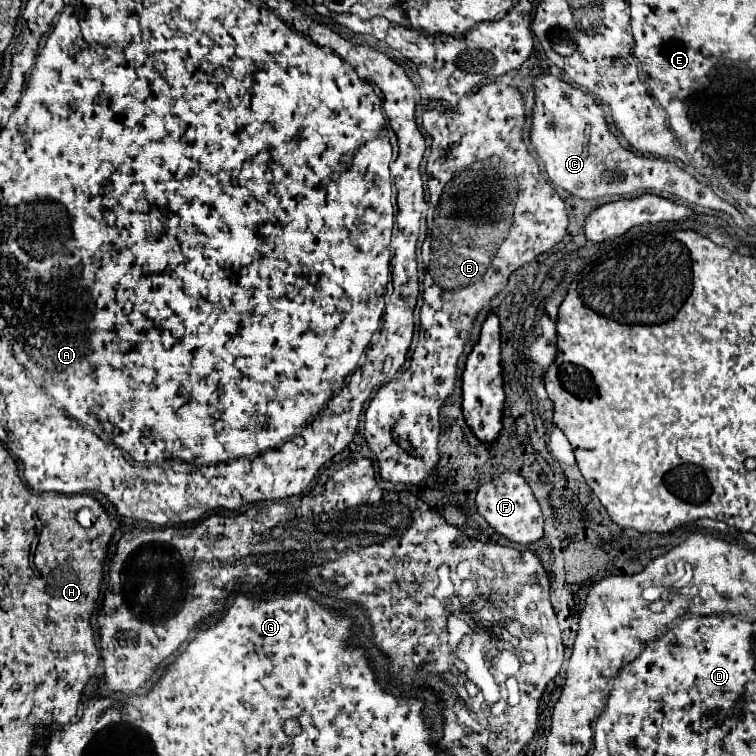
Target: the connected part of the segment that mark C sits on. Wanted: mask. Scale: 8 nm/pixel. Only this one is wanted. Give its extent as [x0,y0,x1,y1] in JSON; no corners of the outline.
[531,75,739,215]

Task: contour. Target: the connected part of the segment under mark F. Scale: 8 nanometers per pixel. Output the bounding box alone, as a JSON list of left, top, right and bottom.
[477,473,543,545]

